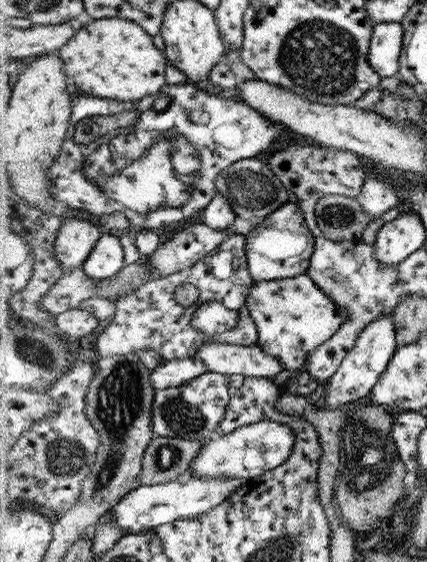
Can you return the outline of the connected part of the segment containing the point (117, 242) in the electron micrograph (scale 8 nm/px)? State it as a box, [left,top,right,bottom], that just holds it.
[85,232,128,281]

